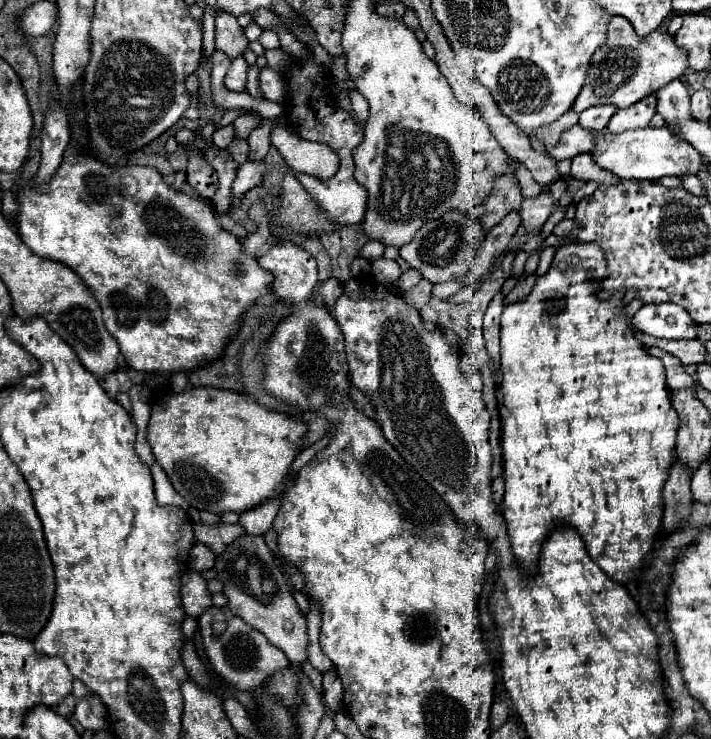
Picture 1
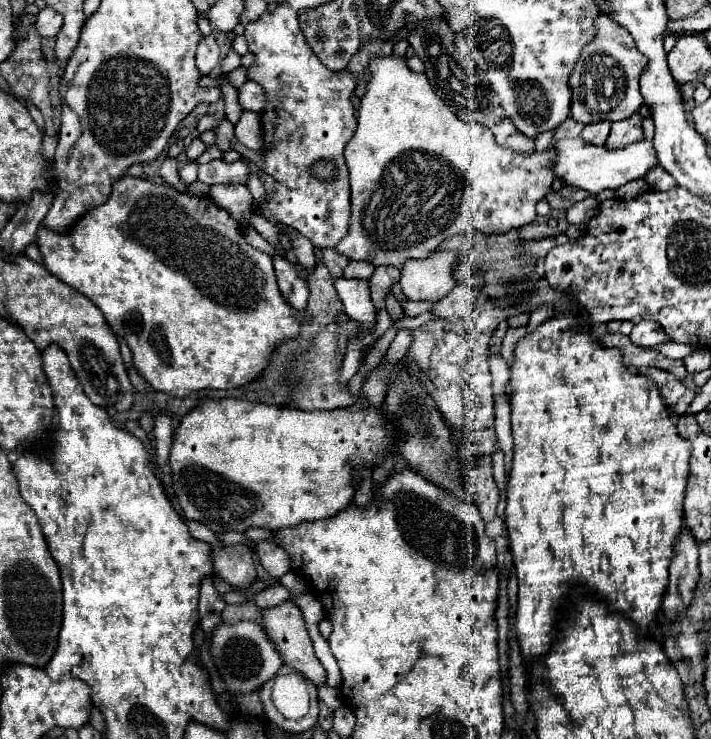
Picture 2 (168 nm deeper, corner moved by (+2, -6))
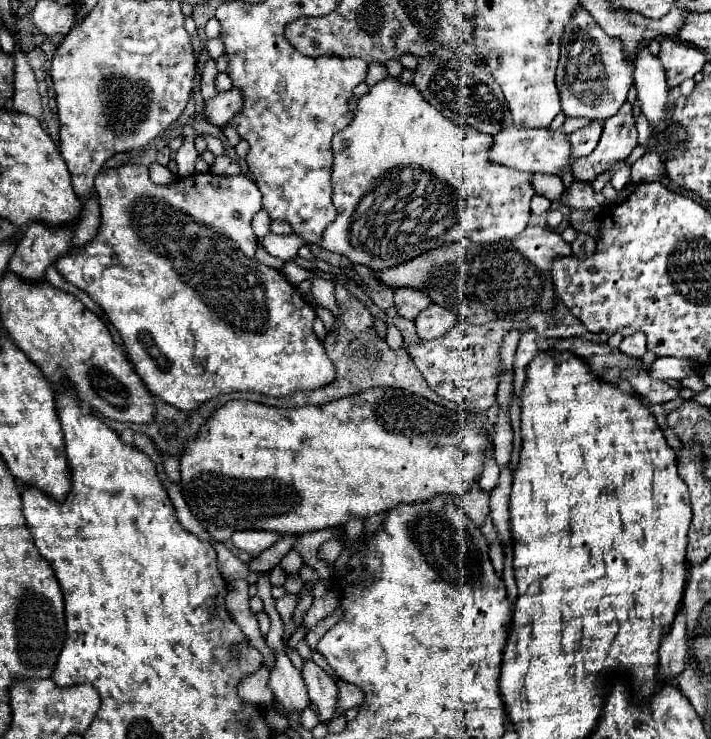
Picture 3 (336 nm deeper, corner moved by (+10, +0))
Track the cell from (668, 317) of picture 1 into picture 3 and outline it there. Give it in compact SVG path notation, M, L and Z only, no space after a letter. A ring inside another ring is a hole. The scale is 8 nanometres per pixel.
M635 333L635 335L627 335L623 341L621 341L621 345L619 345L619 349L625 353L625 355L629 355L629 357L641 357L641 355L645 355L645 335L641 335L641 333Z

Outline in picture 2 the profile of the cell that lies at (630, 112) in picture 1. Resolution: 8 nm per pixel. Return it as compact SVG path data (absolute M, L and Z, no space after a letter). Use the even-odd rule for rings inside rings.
M633 113L629 119L623 121L615 121L611 125L611 133L607 137L607 145L609 149L621 149L629 143L641 141L643 139L643 117L639 113Z

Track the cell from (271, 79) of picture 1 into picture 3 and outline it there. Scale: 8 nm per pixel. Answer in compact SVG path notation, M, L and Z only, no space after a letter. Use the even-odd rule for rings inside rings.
M237 89L225 91L225 93L217 93L215 97L205 101L205 115L209 119L209 123L223 127L229 119L233 119L233 115L237 111L241 111L243 107L243 99L241 93Z

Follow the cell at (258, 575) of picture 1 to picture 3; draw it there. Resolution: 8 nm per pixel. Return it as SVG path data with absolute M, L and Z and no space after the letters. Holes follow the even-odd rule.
M305 661L305 667L301 673L303 673L305 685L309 691L309 699L317 707L319 719L323 723L327 723L333 717L337 717L339 715L339 711L337 711L339 689L337 689L335 681L313 661Z

